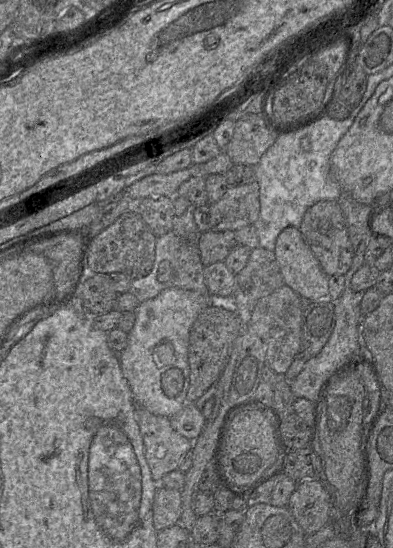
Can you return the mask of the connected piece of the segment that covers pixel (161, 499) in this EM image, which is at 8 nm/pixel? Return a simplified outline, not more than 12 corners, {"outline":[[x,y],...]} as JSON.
{"outline":[[158,485],[153,500],[156,531],[178,524],[181,490]]}

